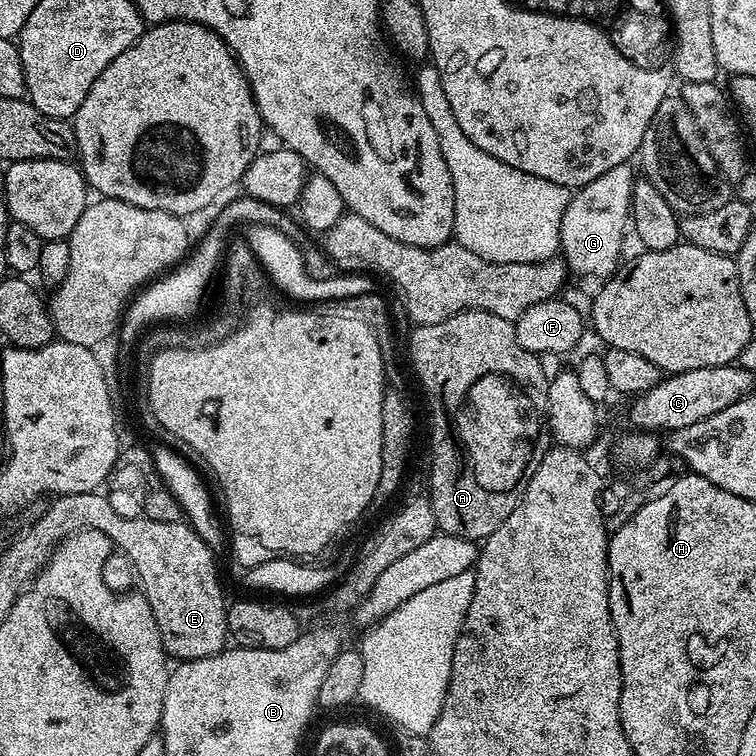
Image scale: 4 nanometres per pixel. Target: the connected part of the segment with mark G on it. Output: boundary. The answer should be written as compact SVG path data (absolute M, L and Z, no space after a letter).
M627 163L606 170L602 178L594 178L594 182L584 185L569 199L560 227L559 251L573 273L607 278L617 271L620 247L624 244L624 228L626 232L632 211L632 167Z

